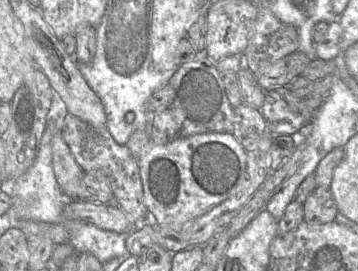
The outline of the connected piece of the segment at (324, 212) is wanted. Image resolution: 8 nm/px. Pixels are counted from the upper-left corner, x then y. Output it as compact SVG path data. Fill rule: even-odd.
M315 187L304 204L304 221L314 225L332 222L338 213L330 187Z

